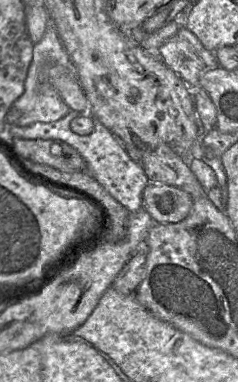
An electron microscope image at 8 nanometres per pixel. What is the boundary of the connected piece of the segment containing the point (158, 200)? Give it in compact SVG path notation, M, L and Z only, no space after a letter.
M148 183L143 191L143 208L154 223L178 223L189 215L192 205L191 196L174 186Z

